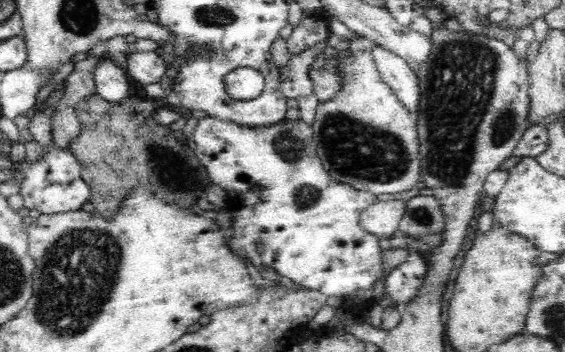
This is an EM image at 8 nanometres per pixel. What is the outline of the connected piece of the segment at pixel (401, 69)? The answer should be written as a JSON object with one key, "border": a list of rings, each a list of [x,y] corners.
{"border":[[[374,45],[372,56],[382,81],[386,82],[410,113],[419,113],[418,76],[405,59]]]}

